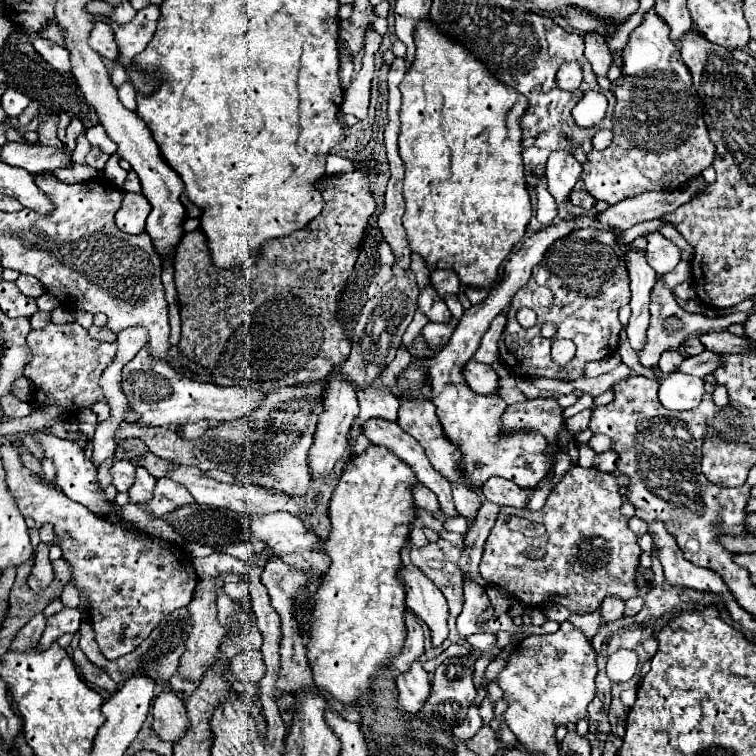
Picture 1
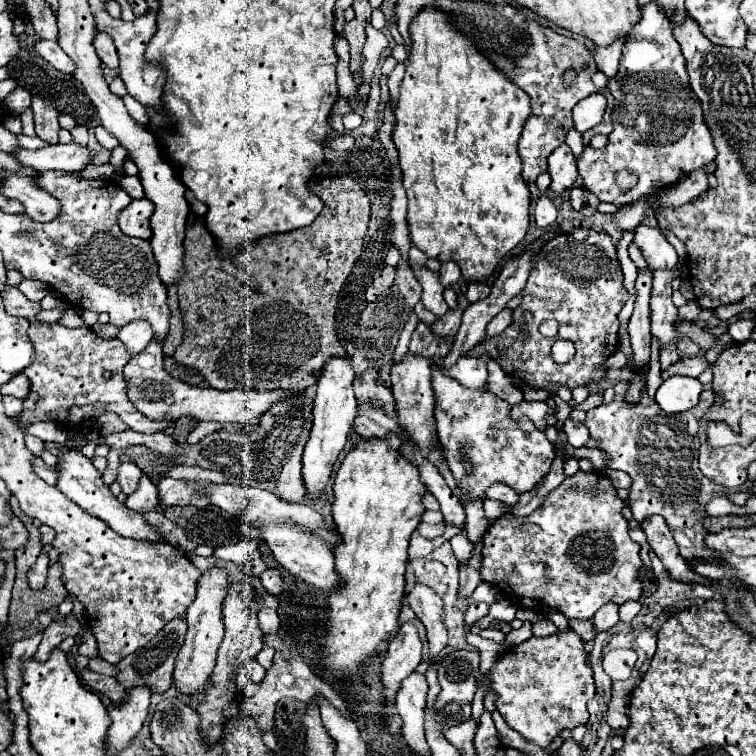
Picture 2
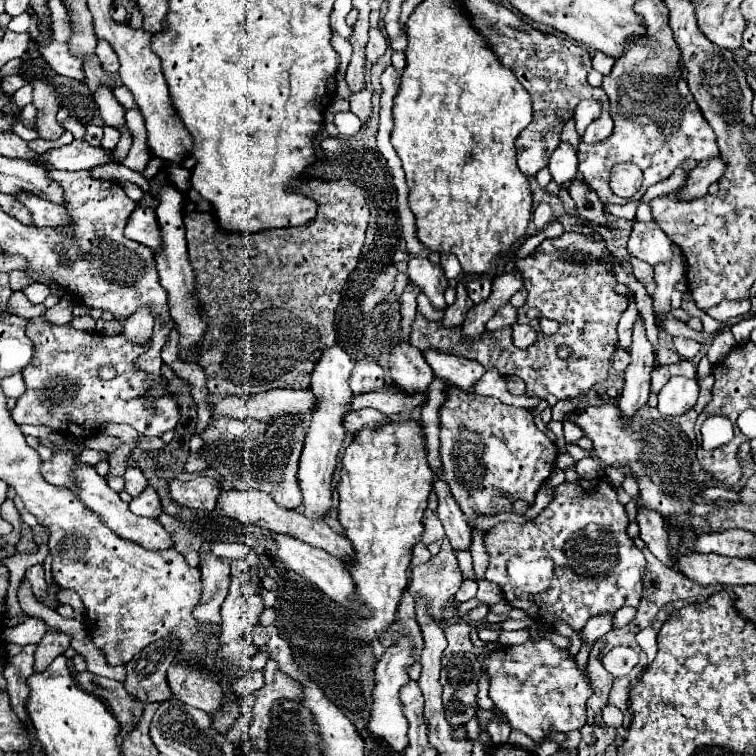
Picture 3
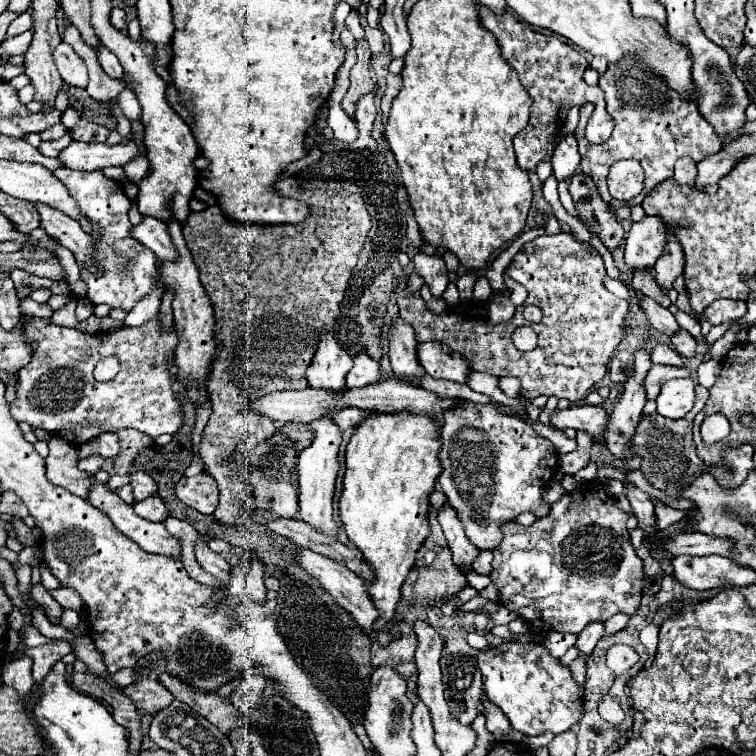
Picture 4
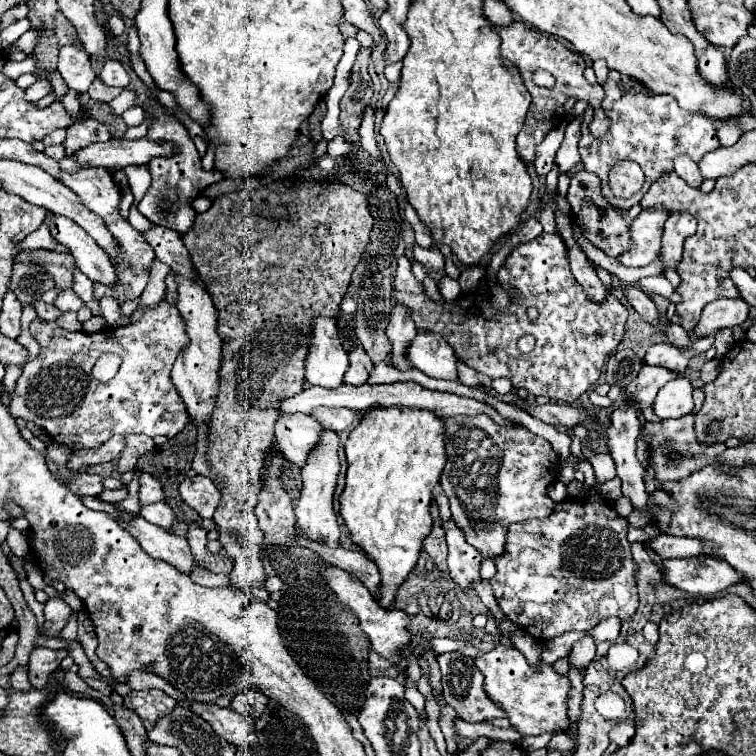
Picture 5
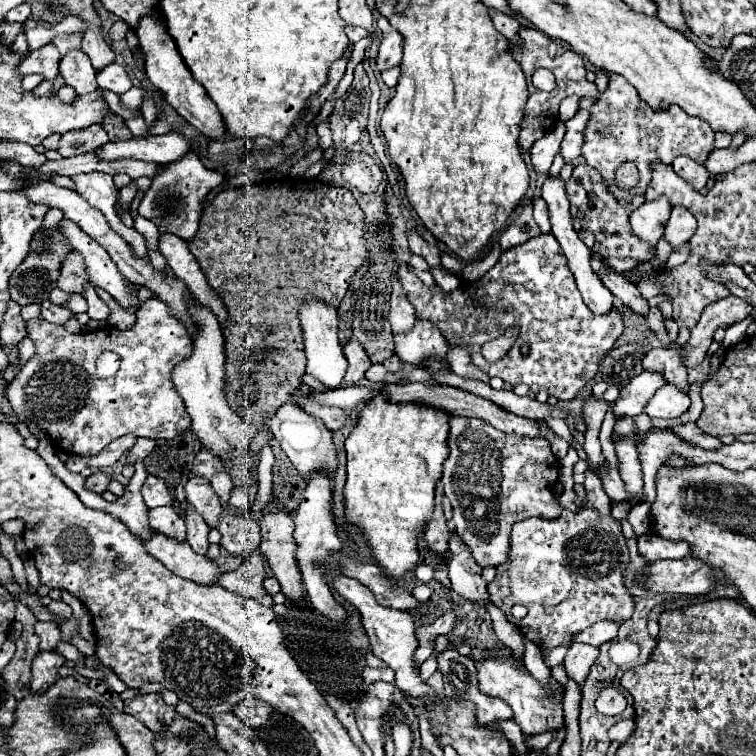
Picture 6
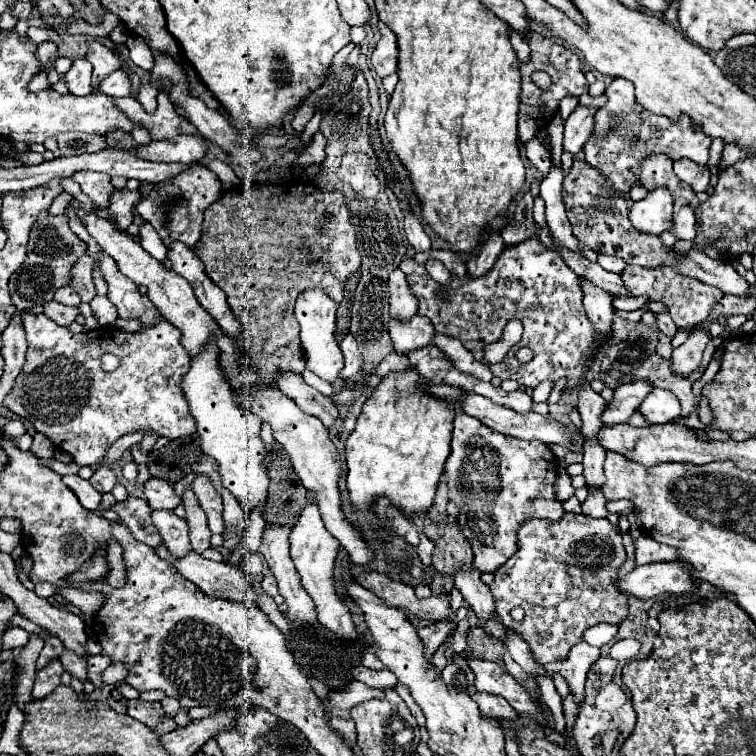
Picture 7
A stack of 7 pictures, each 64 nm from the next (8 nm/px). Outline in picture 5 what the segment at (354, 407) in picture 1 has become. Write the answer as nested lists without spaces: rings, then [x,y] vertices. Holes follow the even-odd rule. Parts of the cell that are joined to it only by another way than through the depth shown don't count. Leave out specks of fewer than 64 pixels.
[[[318,316],[314,320],[314,332],[312,332],[312,344],[308,352],[308,362],[306,362],[306,380],[312,386],[322,386],[322,388],[338,388],[344,382],[344,374],[348,370],[348,352],[342,348],[342,342],[336,332],[336,322],[330,318]],[[324,428],[322,436],[316,444],[316,448],[312,448],[312,452],[308,454],[306,464],[302,466],[302,494],[298,498],[298,504],[294,508],[296,518],[298,518],[298,528],[312,540],[322,540],[328,546],[338,546],[338,538],[340,538],[340,530],[338,530],[338,522],[336,522],[336,514],[332,510],[332,496],[334,496],[334,488],[336,488],[336,474],[340,472],[340,462],[338,462],[338,446],[340,446],[340,438],[334,430]]]

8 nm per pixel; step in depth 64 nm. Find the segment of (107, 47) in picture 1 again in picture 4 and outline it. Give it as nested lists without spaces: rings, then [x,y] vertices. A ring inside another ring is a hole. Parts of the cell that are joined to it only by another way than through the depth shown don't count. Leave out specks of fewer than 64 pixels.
[[[100,44],[100,46],[96,48],[96,52],[98,52],[100,66],[104,68],[104,72],[106,72],[110,78],[118,78],[118,80],[124,78],[122,66],[120,66],[120,62],[118,62],[118,58],[116,58],[114,52],[108,52],[108,48],[104,48],[104,44]]]

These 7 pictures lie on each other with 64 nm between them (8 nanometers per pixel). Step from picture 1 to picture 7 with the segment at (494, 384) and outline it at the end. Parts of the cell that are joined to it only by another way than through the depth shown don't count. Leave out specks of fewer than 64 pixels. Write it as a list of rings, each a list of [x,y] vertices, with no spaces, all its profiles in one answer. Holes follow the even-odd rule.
[[[414,316],[410,322],[390,320],[390,336],[394,342],[394,350],[402,356],[434,344],[434,332],[436,330],[432,328],[432,322],[424,316]]]

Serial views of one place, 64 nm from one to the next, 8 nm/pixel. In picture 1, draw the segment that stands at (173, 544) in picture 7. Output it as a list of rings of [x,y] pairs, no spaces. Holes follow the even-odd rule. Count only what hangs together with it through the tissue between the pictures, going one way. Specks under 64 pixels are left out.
[[[136,468],[136,480],[132,484],[132,488],[128,490],[128,496],[130,496],[130,502],[132,504],[138,504],[138,502],[146,502],[152,498],[152,490],[154,490],[154,484],[156,484],[156,478],[152,474],[148,474],[146,468]]]

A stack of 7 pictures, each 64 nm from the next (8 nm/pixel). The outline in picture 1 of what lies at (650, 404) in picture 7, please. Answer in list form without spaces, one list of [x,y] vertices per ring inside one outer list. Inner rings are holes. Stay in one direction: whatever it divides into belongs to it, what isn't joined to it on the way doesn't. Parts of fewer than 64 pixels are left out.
[[[684,372],[668,374],[658,390],[658,398],[668,410],[692,410],[700,404],[702,396],[704,380]]]

